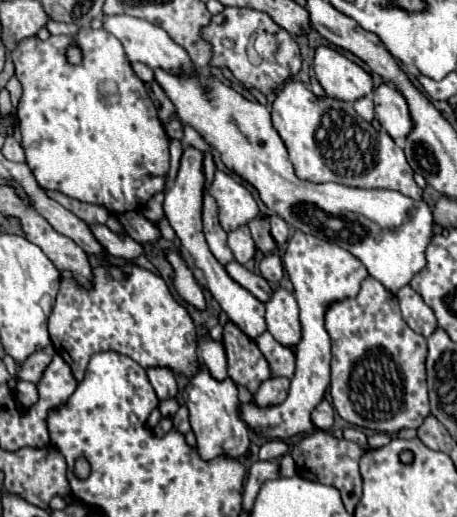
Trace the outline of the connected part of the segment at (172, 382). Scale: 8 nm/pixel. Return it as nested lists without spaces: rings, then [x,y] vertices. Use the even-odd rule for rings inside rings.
[[[152,367],[146,373],[148,373],[148,379],[150,379],[150,383],[152,383],[152,387],[154,387],[160,401],[176,397],[176,379],[174,379],[170,369]]]

